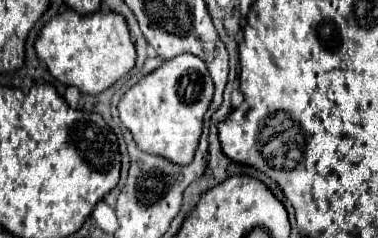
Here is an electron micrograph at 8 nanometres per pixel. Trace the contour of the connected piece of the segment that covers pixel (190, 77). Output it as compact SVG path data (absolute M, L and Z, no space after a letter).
M177 55L149 75L145 75L137 85L133 85L119 101L119 119L131 131L137 147L149 155L159 155L177 165L187 165L193 159L203 115L209 109L213 97L213 81L205 63L195 55Z

